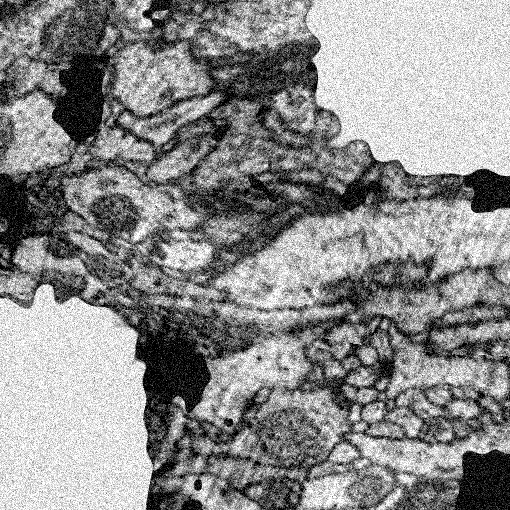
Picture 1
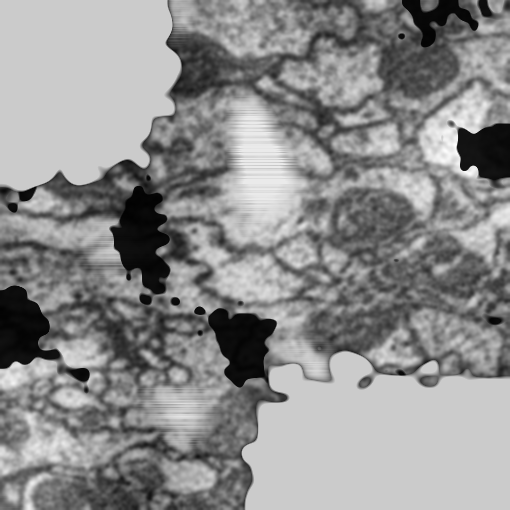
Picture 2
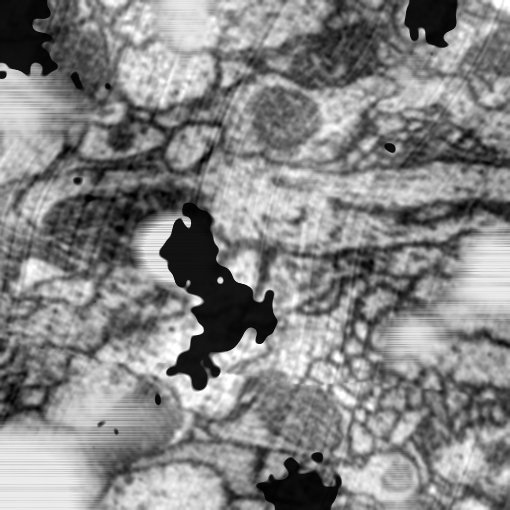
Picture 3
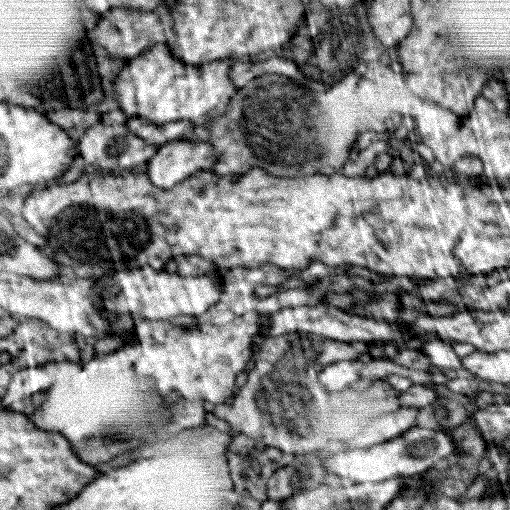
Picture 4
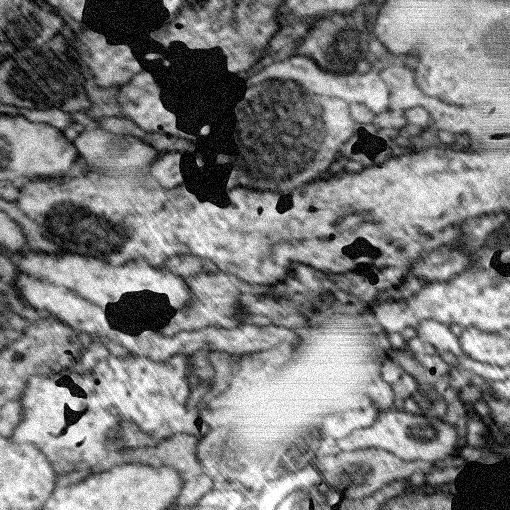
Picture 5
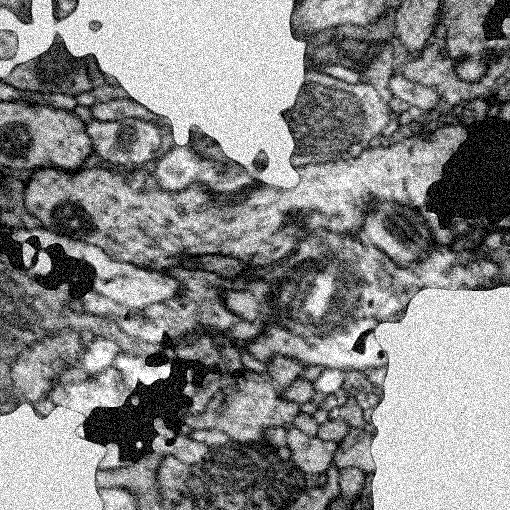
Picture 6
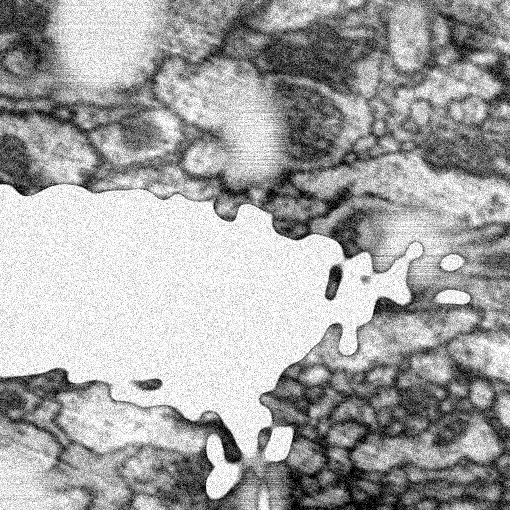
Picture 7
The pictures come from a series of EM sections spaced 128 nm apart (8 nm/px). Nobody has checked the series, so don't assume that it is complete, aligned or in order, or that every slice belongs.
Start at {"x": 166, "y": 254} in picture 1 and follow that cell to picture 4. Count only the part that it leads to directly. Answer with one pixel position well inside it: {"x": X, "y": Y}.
{"x": 186, "y": 266}

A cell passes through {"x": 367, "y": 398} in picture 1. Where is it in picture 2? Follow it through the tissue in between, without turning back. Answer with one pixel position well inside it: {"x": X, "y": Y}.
{"x": 148, "y": 378}

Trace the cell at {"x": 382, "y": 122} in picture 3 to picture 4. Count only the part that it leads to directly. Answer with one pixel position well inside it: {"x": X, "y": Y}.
{"x": 371, "y": 123}

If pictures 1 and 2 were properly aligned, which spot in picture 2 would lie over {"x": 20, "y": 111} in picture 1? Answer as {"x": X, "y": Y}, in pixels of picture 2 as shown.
{"x": 481, "y": 103}

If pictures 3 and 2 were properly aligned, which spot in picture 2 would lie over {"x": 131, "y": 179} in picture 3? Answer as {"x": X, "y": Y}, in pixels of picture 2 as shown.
{"x": 360, "y": 182}

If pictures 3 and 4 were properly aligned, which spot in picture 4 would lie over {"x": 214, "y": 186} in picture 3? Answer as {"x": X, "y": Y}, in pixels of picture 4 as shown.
{"x": 194, "y": 204}

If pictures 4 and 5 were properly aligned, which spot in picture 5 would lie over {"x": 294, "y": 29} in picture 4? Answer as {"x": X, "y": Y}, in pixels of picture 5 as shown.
{"x": 296, "y": 32}

